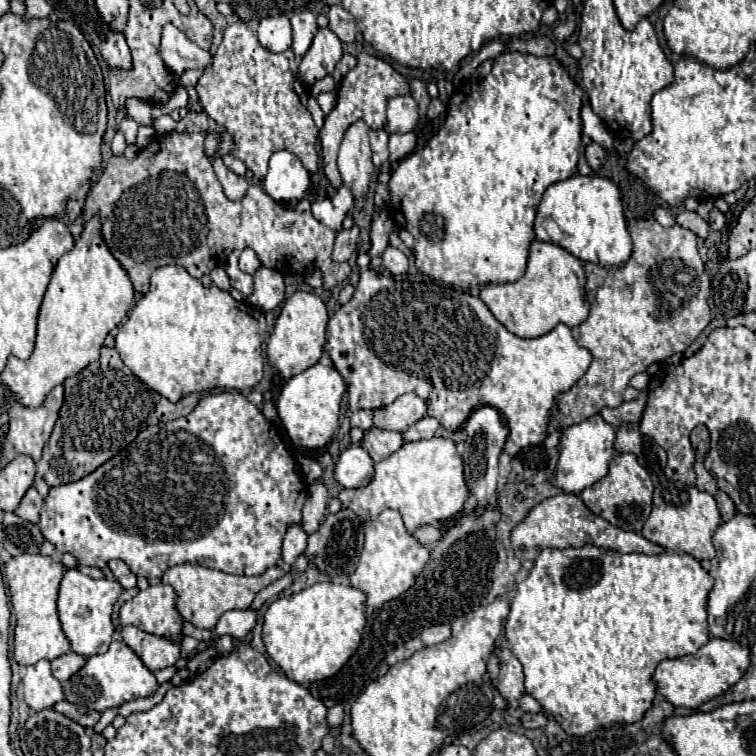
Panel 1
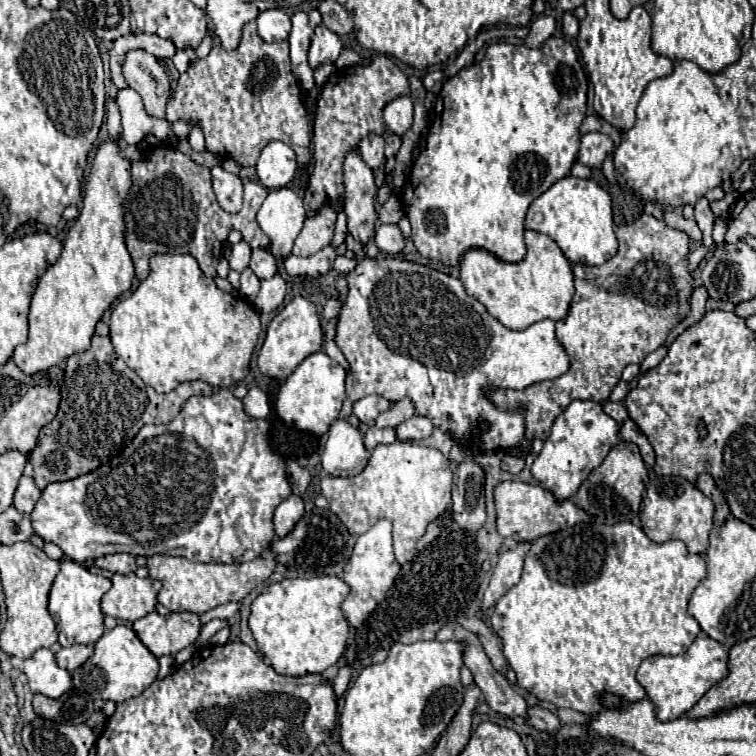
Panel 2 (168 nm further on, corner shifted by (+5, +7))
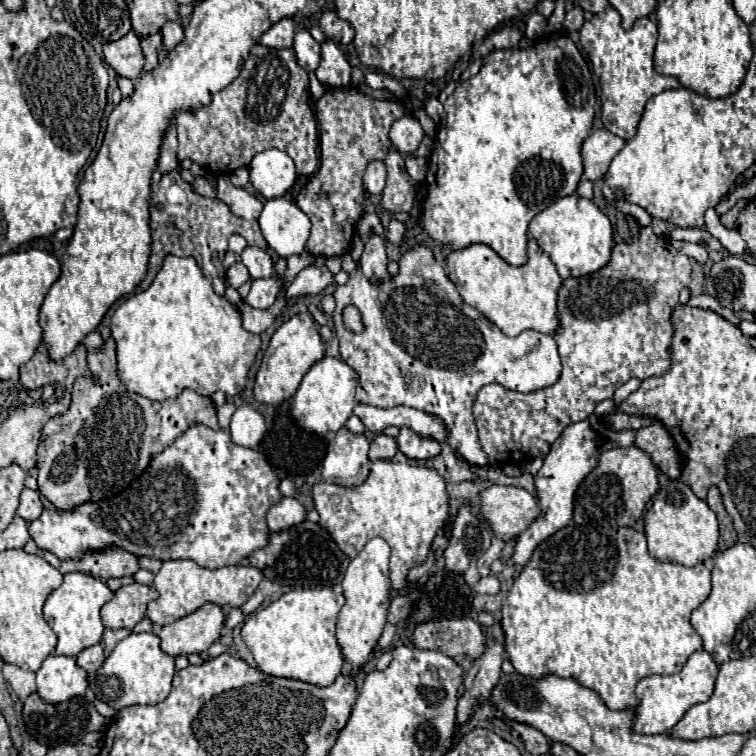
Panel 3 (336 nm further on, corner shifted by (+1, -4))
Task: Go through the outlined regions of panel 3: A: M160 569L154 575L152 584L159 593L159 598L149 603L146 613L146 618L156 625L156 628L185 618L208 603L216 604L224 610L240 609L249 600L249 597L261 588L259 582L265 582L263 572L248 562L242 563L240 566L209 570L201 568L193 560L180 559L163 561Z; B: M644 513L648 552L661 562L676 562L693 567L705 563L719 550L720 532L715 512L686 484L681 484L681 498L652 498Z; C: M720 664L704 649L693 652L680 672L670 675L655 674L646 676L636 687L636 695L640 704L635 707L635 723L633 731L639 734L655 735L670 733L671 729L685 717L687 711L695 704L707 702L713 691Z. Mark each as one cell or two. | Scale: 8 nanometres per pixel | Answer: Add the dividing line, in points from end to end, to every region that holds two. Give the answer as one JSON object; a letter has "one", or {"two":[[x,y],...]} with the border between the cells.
{"A":"one","B":"one","C":"one"}

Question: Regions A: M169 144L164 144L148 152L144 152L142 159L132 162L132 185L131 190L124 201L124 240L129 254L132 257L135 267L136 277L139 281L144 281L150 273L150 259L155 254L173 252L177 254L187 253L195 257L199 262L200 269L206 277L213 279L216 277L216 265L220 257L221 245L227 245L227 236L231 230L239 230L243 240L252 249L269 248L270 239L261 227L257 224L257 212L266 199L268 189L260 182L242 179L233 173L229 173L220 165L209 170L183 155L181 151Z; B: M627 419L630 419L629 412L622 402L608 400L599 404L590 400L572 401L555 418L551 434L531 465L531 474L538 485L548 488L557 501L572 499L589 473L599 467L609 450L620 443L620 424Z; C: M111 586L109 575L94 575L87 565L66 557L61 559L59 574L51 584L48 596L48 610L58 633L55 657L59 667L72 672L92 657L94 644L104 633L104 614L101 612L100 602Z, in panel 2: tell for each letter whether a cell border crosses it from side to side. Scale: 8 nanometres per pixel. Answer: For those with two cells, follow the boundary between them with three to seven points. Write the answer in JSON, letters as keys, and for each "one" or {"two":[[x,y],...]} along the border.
{"A":{"two":[[210,170],[211,188],[215,198],[223,209],[231,213],[241,207],[244,181]]},"B":{"two":[[602,404],[602,410],[620,423]]},"C":{"two":[[93,645],[89,643],[76,643],[58,647]]}}

